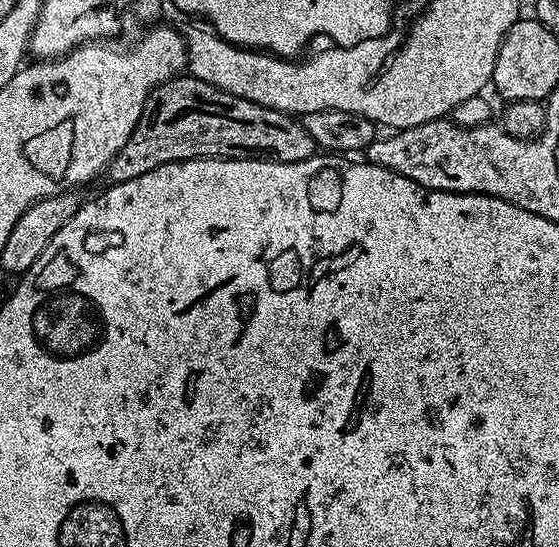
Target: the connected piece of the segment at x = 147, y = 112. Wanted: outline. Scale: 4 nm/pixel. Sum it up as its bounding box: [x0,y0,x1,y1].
[109,75,317,182]

